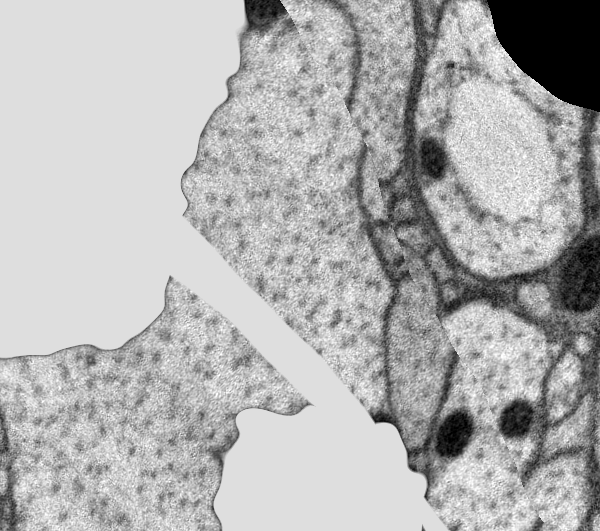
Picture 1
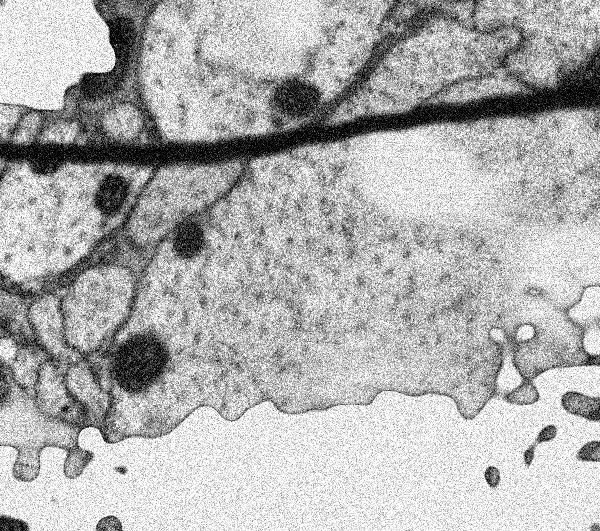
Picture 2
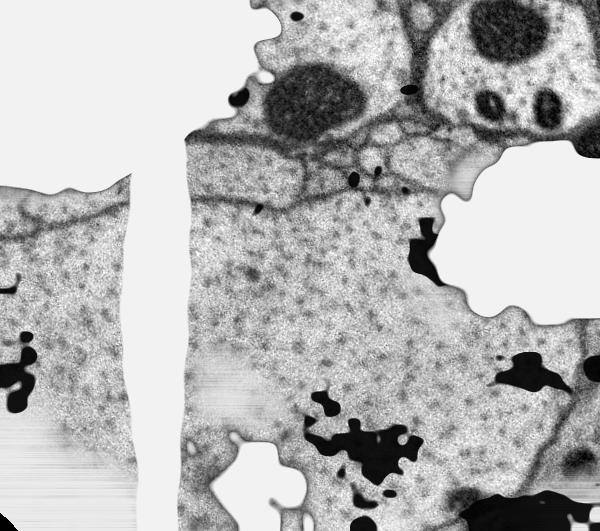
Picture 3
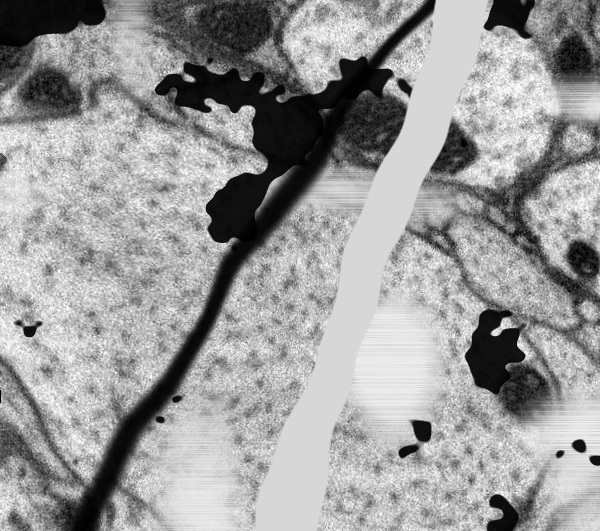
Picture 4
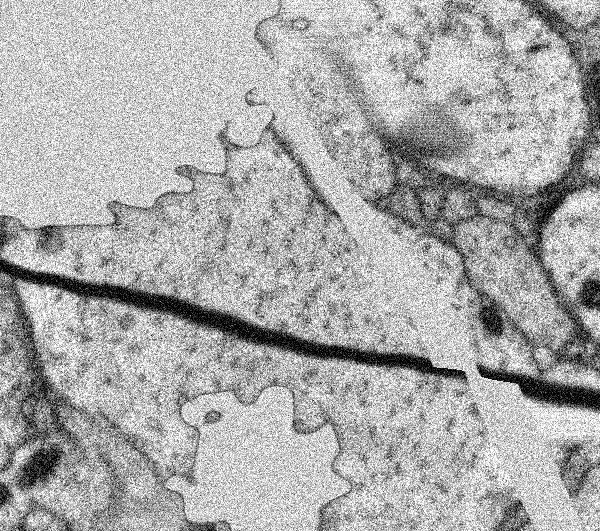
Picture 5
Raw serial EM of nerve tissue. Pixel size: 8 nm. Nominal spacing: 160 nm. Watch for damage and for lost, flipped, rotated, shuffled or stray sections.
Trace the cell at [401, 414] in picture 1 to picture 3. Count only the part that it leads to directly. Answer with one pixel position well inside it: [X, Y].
[446, 167]

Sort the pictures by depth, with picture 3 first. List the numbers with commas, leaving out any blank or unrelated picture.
3, 4, 5, 2, 1

